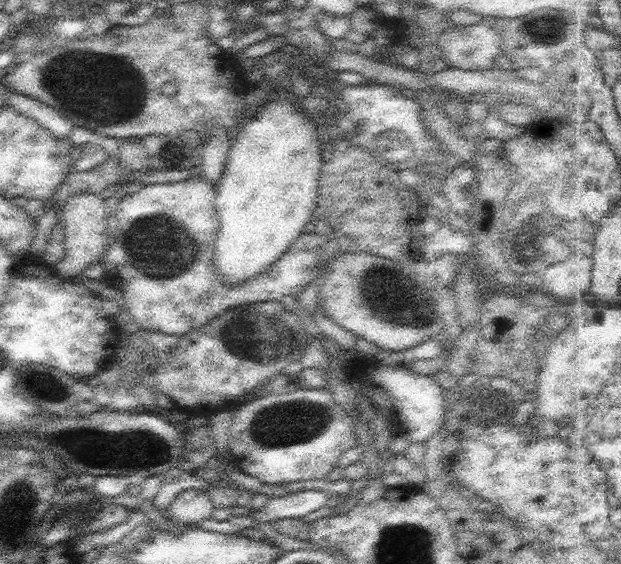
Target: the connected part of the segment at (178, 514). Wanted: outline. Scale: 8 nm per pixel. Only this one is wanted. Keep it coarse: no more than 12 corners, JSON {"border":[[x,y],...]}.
{"border":[[180,492],[162,516],[184,529],[213,515],[210,493]]}

